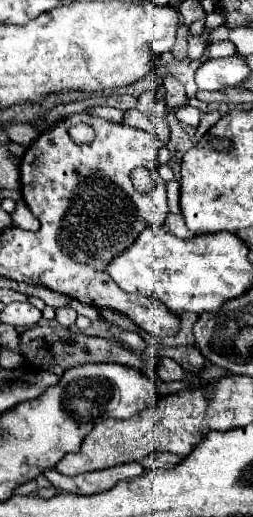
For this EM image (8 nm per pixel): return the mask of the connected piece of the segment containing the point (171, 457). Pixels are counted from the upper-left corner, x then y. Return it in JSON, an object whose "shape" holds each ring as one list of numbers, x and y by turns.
{"shape":[[150,454,148,458,142,460,146,470,156,470,156,468,172,468,178,464,178,460,182,460,176,454]]}

